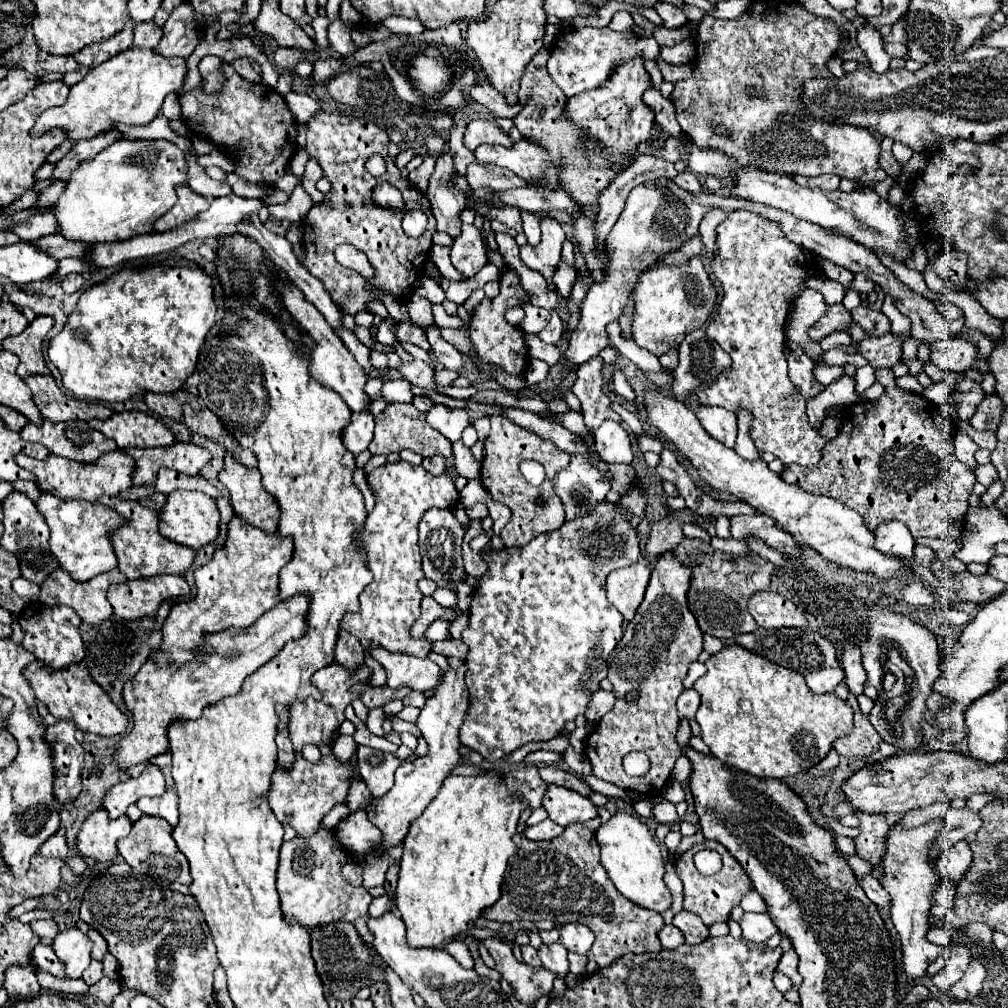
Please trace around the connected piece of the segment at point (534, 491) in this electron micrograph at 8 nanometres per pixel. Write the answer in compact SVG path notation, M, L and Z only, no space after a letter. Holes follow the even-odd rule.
M500 415L490 417L492 429L486 439L484 447L484 459L482 459L482 469L480 469L480 479L490 497L498 503L504 503L510 507L512 517L502 529L500 537L506 547L522 547L530 543L536 535L544 531L554 531L564 523L564 505L554 493L552 479L554 475L564 469L570 463L570 457L564 455L553 443L546 441L532 431L524 431L522 427L516 427L514 423L508 423L508 419L500 419ZM526 459L538 461L546 469L546 481L537 487L530 485L524 475L520 473L520 463ZM538 498L543 498L543 503L536 502ZM526 531L526 533L520 533Z

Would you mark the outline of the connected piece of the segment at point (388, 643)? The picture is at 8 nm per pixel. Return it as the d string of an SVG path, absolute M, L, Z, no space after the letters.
M406 461L386 463L372 471L368 481L376 491L376 507L366 517L362 531L362 547L368 555L368 569L374 573L372 583L360 593L360 611L346 613L341 629L356 635L358 639L376 641L380 647L392 653L408 653L426 657L430 643L420 637L410 637L410 627L420 617L422 593L416 583L424 577L422 557L418 549L418 523L430 507L454 507L460 499L454 479L444 475L432 475L422 465L414 467Z

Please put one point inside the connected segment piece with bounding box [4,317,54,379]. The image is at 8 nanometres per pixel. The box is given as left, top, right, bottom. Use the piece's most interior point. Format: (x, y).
(28, 345)

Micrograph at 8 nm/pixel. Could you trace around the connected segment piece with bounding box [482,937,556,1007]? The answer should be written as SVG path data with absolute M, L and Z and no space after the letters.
M488 937L482 941L482 945L496 961L496 969L502 973L502 977L512 983L514 993L522 1003L534 1007L534 1001L538 997L552 991L552 981L556 979L552 971L544 967L536 969L536 967L528 967L526 963L518 963L510 951L510 945L502 939Z

